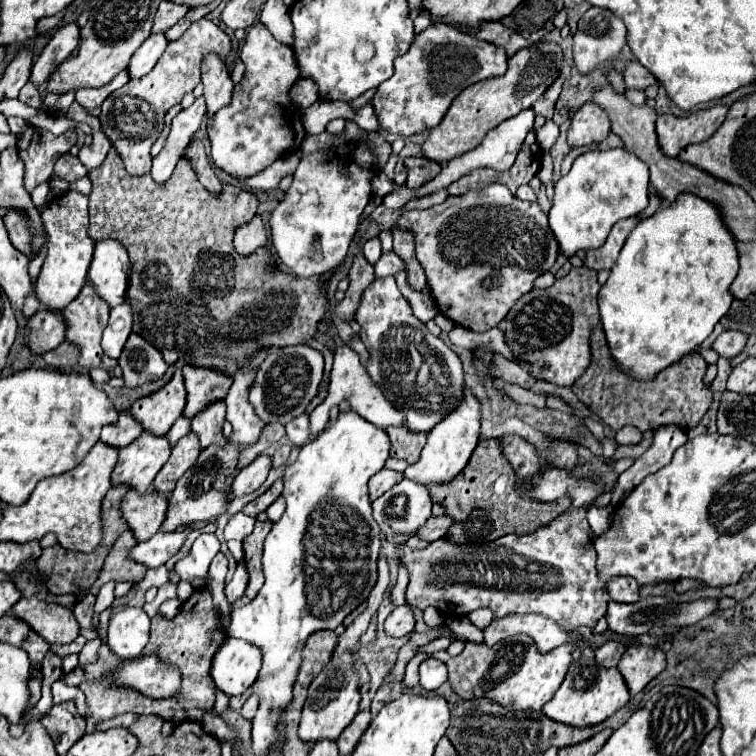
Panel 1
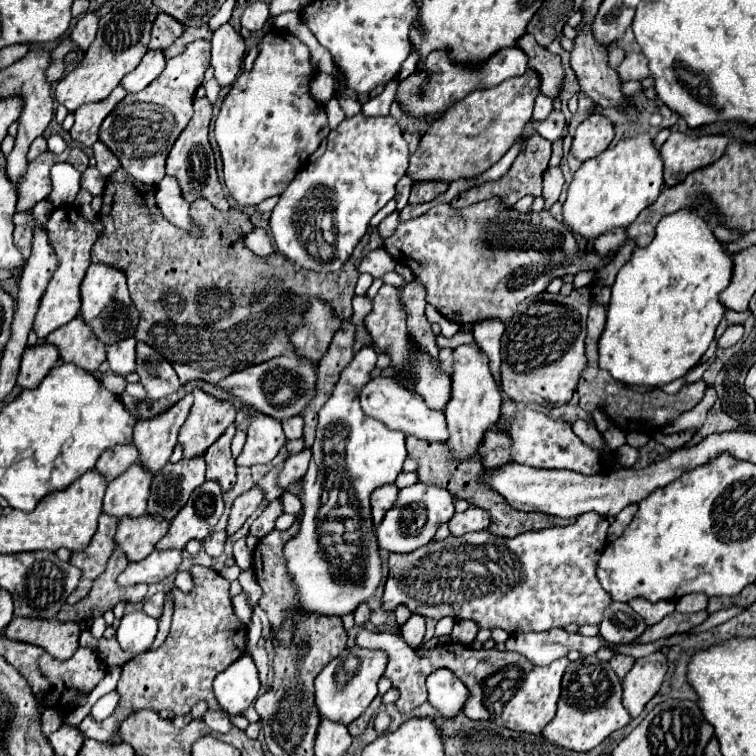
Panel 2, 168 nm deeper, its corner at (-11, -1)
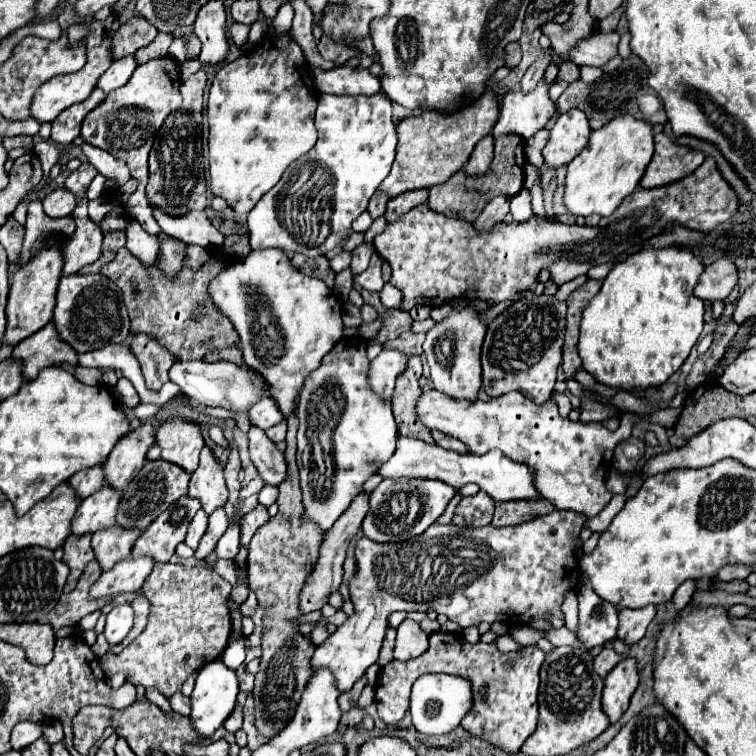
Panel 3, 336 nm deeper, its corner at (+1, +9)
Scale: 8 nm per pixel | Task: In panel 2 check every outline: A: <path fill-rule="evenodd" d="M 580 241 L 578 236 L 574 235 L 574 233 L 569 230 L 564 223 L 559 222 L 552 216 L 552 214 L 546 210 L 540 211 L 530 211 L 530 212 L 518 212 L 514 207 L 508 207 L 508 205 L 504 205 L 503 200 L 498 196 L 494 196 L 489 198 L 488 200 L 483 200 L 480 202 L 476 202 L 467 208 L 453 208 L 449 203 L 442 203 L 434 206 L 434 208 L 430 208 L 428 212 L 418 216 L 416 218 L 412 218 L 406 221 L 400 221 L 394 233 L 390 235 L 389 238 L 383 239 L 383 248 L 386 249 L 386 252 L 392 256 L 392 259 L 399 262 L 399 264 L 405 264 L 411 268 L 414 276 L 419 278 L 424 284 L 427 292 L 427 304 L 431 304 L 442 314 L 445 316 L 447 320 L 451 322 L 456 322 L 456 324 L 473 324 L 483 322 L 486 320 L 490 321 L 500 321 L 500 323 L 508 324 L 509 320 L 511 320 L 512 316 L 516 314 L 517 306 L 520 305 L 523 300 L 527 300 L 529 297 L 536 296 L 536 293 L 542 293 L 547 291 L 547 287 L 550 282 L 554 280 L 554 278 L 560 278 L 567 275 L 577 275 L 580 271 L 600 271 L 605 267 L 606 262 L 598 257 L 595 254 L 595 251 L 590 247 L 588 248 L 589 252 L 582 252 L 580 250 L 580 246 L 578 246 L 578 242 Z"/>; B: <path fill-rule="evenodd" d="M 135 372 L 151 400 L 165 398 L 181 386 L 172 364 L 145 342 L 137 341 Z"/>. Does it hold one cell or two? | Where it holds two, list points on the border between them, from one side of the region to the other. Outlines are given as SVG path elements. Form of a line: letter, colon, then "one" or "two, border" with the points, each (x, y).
A: one
B: one

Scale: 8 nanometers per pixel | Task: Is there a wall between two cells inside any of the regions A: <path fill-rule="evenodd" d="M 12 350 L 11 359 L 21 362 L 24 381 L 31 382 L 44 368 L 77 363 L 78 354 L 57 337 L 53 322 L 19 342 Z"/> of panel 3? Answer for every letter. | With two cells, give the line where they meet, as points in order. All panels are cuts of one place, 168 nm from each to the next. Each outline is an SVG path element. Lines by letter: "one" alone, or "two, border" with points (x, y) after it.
A: one

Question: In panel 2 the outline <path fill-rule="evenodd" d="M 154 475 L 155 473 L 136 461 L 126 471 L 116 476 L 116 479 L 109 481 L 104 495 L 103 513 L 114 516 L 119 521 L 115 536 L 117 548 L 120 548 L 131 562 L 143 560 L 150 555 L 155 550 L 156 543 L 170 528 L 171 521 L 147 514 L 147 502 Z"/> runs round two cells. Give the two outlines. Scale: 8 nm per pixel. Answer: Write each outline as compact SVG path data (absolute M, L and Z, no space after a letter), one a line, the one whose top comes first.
M138 461L134 462L126 471L109 481L103 499L103 513L114 516L118 521L124 516L137 517L147 513L147 502L150 496L152 479L155 473L145 468Z
M147 513L137 517L124 516L118 523L115 536L117 548L120 548L131 562L143 560L168 533L170 523L171 521L163 517Z

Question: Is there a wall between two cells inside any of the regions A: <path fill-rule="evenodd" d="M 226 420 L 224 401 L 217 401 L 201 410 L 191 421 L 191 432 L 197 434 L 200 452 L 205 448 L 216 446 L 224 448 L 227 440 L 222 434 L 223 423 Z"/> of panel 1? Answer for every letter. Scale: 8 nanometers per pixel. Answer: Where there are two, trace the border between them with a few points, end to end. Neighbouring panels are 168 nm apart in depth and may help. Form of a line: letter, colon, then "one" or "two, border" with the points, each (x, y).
A: one

